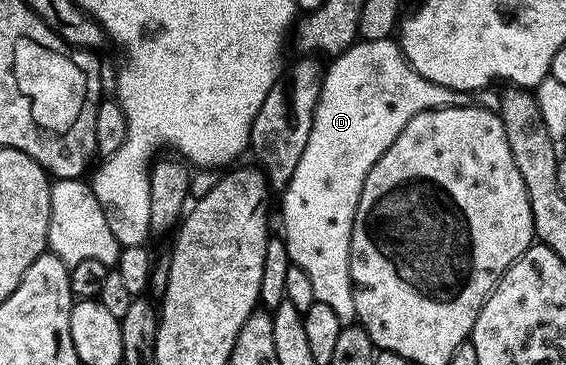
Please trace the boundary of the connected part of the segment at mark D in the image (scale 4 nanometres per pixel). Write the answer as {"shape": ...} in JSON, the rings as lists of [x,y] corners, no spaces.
{"shape":[[[393,38],[388,40],[358,39],[351,47],[345,49],[345,51],[336,53],[336,55],[332,57],[332,60],[333,65],[331,65],[330,68],[326,67],[323,72],[321,93],[317,99],[315,114],[311,122],[311,134],[307,134],[307,146],[303,146],[303,155],[299,157],[299,166],[295,166],[295,174],[291,174],[289,184],[283,190],[282,196],[285,197],[281,200],[281,216],[285,219],[285,233],[283,233],[283,239],[289,251],[289,259],[296,268],[303,270],[303,274],[307,274],[307,279],[311,281],[314,301],[318,304],[331,306],[331,310],[335,310],[335,314],[341,319],[342,325],[348,326],[357,320],[355,298],[353,297],[353,279],[351,278],[351,270],[349,269],[351,234],[353,233],[353,223],[355,222],[355,214],[359,206],[359,198],[363,194],[363,182],[367,178],[371,166],[375,166],[375,162],[379,162],[379,158],[385,153],[387,146],[391,146],[391,142],[395,142],[395,138],[399,138],[403,126],[407,126],[407,122],[411,118],[415,118],[415,114],[419,114],[423,110],[450,108],[451,106],[475,106],[476,108],[486,108],[492,112],[497,112],[501,107],[501,92],[494,90],[492,87],[475,88],[471,92],[456,92],[447,86],[439,86],[435,82],[423,78],[410,66],[409,59],[401,53],[400,43]]]}

